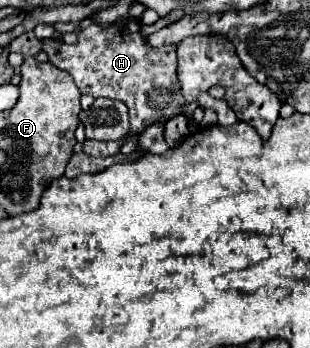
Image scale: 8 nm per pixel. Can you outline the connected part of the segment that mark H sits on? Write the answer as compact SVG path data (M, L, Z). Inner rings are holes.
M125 17L107 27L91 23L87 29L79 31L75 45L57 39L41 39L41 49L47 53L51 65L73 75L83 95L123 101L129 107L131 133L141 133L155 121L179 115L185 105L175 73L175 45L151 47L147 35L141 33L139 19Z

